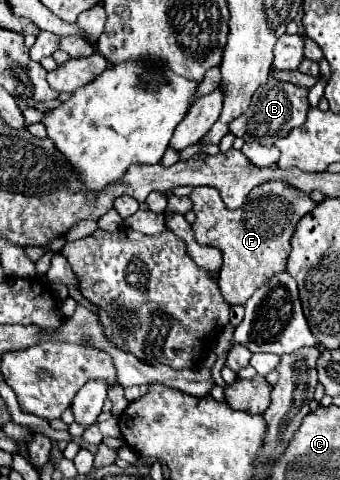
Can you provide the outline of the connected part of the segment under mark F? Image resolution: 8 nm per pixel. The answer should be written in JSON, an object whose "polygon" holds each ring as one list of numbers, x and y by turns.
{"polygon":[[282,181,258,185,254,191,250,191,246,203,236,211,228,211,218,191,214,191,212,187,194,187,188,197,194,205,192,211,196,213,196,221,192,225,196,241,214,245,224,255,224,267,220,271,218,285,222,297,230,305,244,305,246,299,270,275,276,275,278,271,286,269,290,237,294,233,294,227,300,221,300,217,304,217,308,211,316,207,310,195]]}

